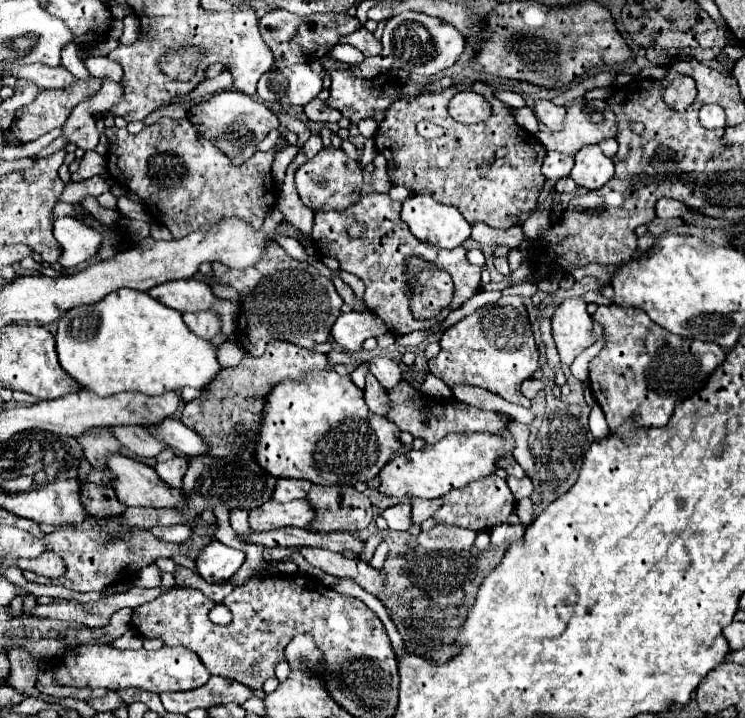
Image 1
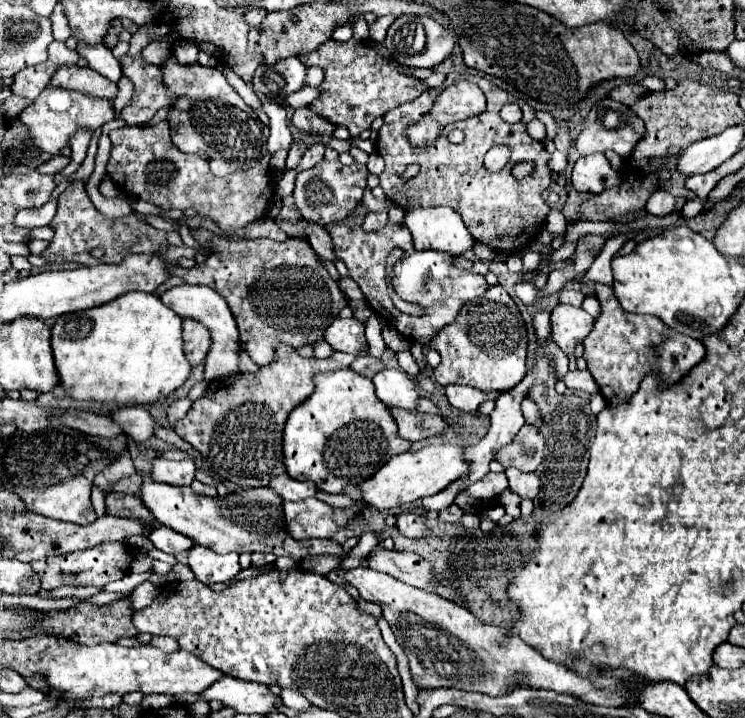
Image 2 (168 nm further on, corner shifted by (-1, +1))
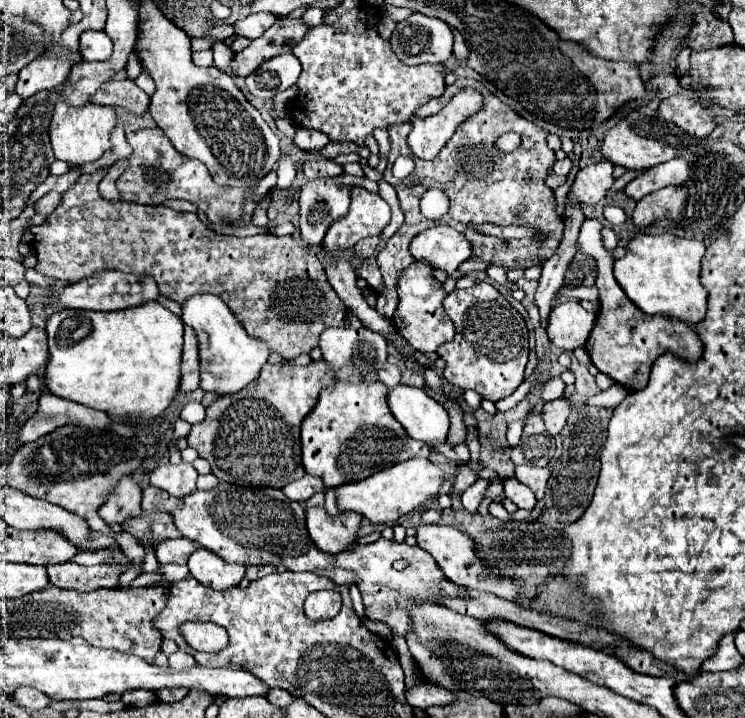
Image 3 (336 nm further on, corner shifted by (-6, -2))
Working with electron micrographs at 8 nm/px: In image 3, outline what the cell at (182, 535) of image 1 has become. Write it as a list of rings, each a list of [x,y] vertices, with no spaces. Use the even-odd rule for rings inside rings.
[[[184,537],[178,539],[166,539],[162,543],[158,543],[156,547],[156,559],[160,563],[178,563],[178,565],[186,565],[188,557],[198,549],[200,545],[194,541],[188,541]]]

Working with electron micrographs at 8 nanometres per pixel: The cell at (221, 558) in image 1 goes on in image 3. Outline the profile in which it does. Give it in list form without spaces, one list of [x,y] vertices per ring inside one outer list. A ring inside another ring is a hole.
[[[198,549],[188,559],[188,569],[194,579],[210,589],[228,589],[240,583],[246,567],[238,563],[226,563],[208,549]]]

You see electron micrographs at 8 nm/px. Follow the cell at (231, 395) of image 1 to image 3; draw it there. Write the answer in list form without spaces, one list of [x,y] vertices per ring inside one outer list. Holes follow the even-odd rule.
[[[324,359],[306,367],[266,363],[256,381],[232,395],[218,397],[206,407],[204,421],[192,425],[186,437],[188,447],[196,449],[210,463],[212,473],[226,483],[282,489],[306,475],[300,459],[300,423],[314,409],[320,391],[332,383],[334,369]]]

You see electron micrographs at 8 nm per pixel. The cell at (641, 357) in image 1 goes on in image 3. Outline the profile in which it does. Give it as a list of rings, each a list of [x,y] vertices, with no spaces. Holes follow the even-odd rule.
[[[586,219],[580,227],[580,235],[576,241],[578,251],[594,257],[598,263],[596,287],[600,291],[600,313],[598,313],[596,325],[592,329],[592,335],[588,337],[586,351],[600,373],[608,375],[614,383],[622,385],[628,393],[634,393],[648,385],[648,375],[650,375],[652,363],[660,355],[668,353],[668,349],[676,357],[694,363],[696,359],[700,359],[704,347],[702,347],[702,341],[698,339],[698,335],[688,325],[676,323],[672,319],[664,319],[660,315],[648,317],[626,297],[626,293],[620,289],[620,285],[616,283],[616,279],[612,275],[614,259],[612,259],[612,253],[608,253],[602,247],[600,229],[602,229],[602,225],[596,219]]]

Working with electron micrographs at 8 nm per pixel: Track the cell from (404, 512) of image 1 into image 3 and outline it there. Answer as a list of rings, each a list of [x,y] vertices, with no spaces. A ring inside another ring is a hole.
[[[418,525],[416,527],[416,541],[418,545],[428,551],[434,561],[440,565],[440,569],[444,571],[444,575],[458,583],[458,585],[466,585],[466,587],[472,587],[472,589],[478,589],[478,591],[486,591],[486,593],[494,593],[502,599],[510,599],[510,601],[516,601],[516,595],[520,593],[520,589],[516,587],[516,583],[512,583],[512,579],[502,579],[502,577],[496,577],[492,573],[488,573],[482,565],[482,561],[476,557],[474,553],[474,543],[468,535],[464,535],[462,531],[454,529],[454,527],[448,527],[448,525]]]

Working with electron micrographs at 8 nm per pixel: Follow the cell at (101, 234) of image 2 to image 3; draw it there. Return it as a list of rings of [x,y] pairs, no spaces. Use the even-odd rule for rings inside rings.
[[[102,168],[92,175],[82,175],[74,187],[62,195],[62,203],[48,215],[48,223],[32,229],[32,247],[38,259],[38,273],[74,283],[102,269],[120,269],[124,273],[154,277],[160,295],[176,303],[182,303],[188,299],[188,295],[194,293],[218,295],[232,309],[250,337],[264,341],[272,353],[282,355],[286,361],[292,361],[298,355],[310,353],[314,347],[318,347],[318,339],[326,327],[340,327],[344,323],[348,313],[346,305],[336,295],[336,291],[332,291],[316,251],[308,245],[302,245],[300,239],[292,235],[276,237],[270,233],[254,237],[220,235],[208,229],[196,217],[196,213],[178,213],[164,205],[150,207],[126,201],[106,201],[102,199],[98,185],[107,172],[108,169]]]

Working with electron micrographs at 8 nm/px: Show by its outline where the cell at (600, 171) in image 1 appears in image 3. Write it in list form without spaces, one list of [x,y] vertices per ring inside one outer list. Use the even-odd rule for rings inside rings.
[[[598,161],[580,169],[572,187],[578,201],[596,205],[600,199],[604,199],[616,181],[612,171],[614,171],[614,165],[610,161]]]

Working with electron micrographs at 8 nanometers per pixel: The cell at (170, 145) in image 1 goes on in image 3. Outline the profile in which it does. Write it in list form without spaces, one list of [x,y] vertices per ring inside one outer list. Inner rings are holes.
[[[160,127],[126,133],[126,141],[134,149],[134,153],[126,159],[126,171],[116,181],[122,201],[140,205],[162,205],[170,199],[186,199],[200,211],[204,211],[214,225],[234,225],[242,219],[244,201],[248,199],[252,187],[218,187],[208,167],[196,159],[176,153],[174,145]]]

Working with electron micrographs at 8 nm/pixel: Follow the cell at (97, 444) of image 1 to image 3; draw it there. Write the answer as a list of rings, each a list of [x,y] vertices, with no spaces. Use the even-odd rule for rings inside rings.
[[[124,475],[118,479],[116,487],[108,493],[104,505],[98,509],[98,515],[108,523],[122,523],[128,517],[136,517],[142,513],[140,509],[142,489],[134,481],[132,475]]]

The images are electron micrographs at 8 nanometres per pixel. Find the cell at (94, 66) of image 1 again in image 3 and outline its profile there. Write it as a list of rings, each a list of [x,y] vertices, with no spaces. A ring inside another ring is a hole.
[[[84,31],[80,37],[80,53],[86,61],[106,61],[112,55],[112,41],[104,31]]]

